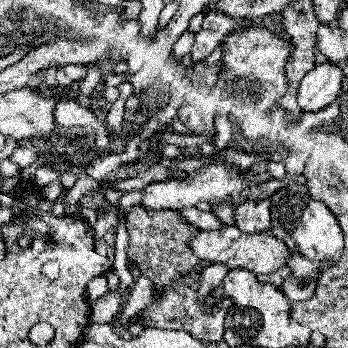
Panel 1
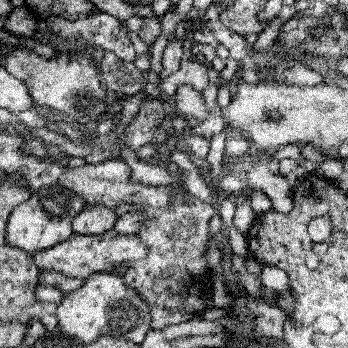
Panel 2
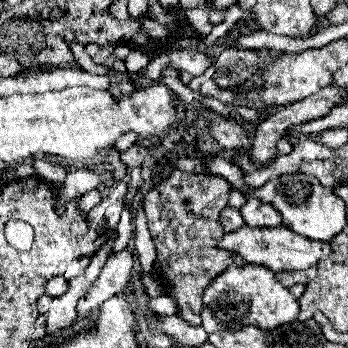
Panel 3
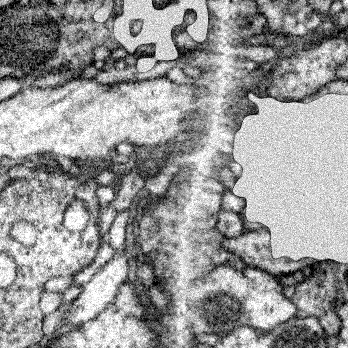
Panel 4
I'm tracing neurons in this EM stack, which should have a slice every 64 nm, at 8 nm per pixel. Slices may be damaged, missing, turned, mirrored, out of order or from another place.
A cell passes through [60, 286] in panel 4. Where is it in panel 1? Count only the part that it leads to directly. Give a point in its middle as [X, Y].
[96, 289]

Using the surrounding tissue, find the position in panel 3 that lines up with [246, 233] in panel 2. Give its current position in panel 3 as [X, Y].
[108, 225]

